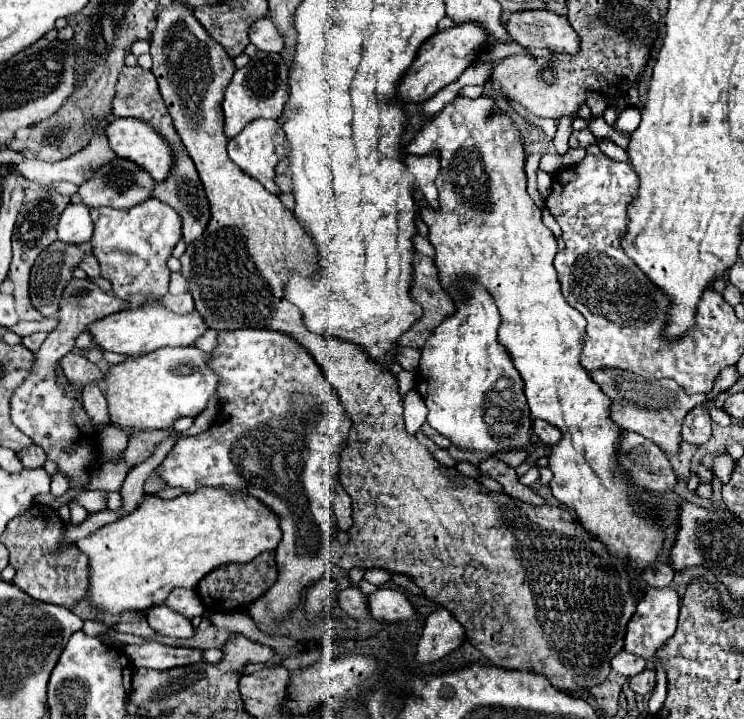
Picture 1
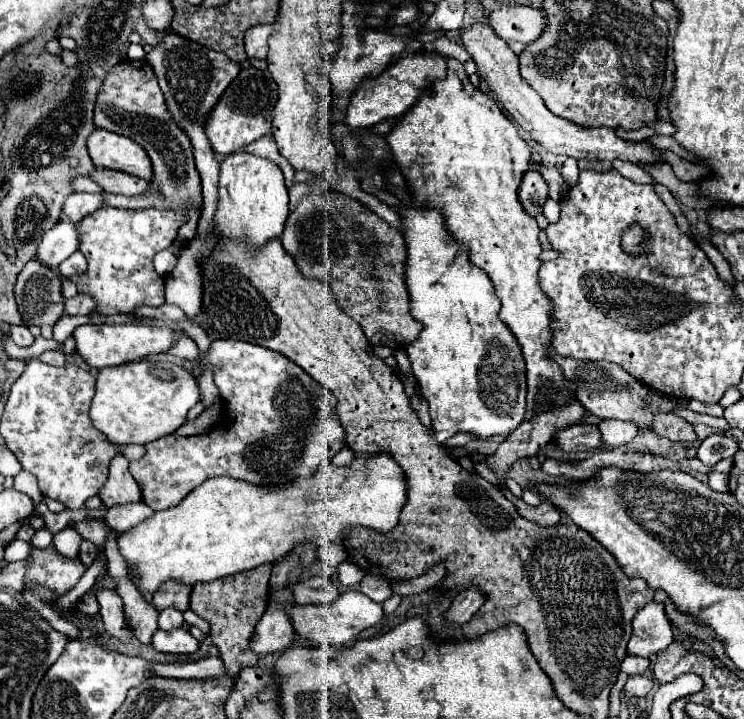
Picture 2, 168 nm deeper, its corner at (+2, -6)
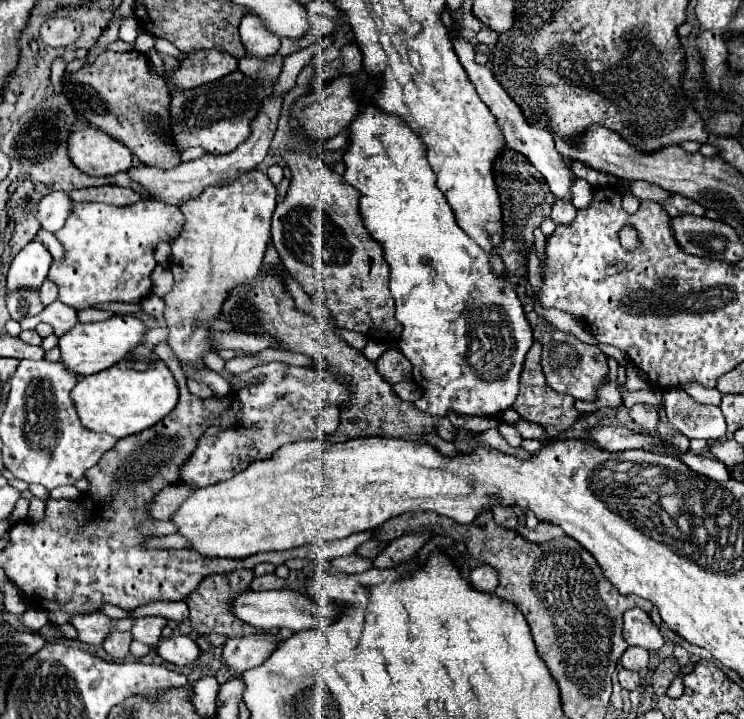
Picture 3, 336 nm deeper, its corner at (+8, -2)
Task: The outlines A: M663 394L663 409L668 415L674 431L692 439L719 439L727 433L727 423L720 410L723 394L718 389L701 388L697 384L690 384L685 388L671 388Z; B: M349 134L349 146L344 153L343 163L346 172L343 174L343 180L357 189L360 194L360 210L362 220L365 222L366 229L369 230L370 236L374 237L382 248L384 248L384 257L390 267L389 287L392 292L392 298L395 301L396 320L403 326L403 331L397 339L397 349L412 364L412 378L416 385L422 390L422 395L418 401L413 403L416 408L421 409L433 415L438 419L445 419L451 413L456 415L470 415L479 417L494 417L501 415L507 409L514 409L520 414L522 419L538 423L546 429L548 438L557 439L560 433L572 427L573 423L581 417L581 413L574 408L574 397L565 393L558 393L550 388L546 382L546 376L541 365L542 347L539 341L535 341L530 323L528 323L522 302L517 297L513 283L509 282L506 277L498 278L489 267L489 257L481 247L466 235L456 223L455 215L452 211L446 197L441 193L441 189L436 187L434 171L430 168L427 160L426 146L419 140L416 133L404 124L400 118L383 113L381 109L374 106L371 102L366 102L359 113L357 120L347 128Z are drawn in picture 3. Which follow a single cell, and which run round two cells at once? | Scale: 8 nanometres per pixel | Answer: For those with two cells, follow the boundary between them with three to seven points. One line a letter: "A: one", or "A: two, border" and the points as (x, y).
A: two, border (685, 388), (699, 402), (718, 406)
B: two, border (535, 341), (525, 353), (517, 396), (511, 407)

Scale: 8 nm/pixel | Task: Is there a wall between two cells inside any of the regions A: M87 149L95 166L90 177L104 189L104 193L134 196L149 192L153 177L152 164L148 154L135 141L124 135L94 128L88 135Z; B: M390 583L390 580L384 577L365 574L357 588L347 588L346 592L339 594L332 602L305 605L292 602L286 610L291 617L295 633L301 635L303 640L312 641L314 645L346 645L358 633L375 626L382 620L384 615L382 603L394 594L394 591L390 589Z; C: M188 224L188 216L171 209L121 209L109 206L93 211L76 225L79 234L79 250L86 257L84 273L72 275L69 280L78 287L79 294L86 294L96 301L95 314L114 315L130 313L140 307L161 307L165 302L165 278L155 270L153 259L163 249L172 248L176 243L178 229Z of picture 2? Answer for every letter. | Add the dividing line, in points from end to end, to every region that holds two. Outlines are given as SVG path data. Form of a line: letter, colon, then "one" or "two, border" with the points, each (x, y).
A: two, border (95, 168), (110, 168), (150, 180)
B: two, border (358, 587), (369, 598), (381, 604)
C: one

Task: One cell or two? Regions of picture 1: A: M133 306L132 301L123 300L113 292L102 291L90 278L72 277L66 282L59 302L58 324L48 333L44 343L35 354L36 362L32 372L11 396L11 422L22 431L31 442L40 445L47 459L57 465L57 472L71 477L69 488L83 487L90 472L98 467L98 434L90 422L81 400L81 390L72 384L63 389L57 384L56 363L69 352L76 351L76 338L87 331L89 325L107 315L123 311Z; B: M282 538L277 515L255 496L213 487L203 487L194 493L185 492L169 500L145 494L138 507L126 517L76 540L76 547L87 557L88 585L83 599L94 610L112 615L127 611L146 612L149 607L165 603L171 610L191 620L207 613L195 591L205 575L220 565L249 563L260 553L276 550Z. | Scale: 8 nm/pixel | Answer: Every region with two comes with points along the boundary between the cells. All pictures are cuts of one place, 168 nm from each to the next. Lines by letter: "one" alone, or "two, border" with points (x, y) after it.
A: one
B: two, border (194, 589), (177, 586), (165, 598), (165, 602)

